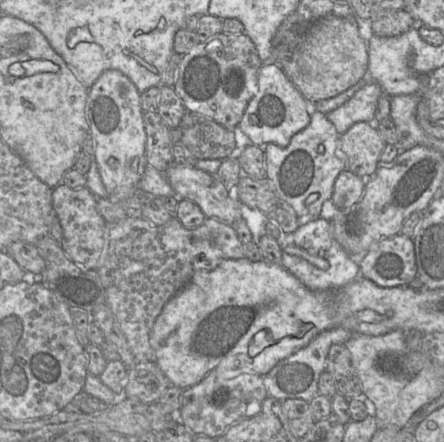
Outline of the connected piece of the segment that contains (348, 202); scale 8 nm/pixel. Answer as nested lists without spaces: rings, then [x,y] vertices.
[[[348,169],[339,173],[331,196],[334,205],[340,210],[353,210],[364,194],[365,180]]]

